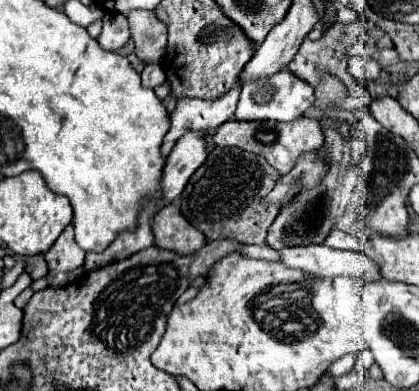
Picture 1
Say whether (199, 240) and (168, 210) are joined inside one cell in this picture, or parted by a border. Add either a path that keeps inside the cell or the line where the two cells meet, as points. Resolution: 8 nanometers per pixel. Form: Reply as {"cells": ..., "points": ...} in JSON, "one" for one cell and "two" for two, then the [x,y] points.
{"cells":"one","points":[[180,226]]}

